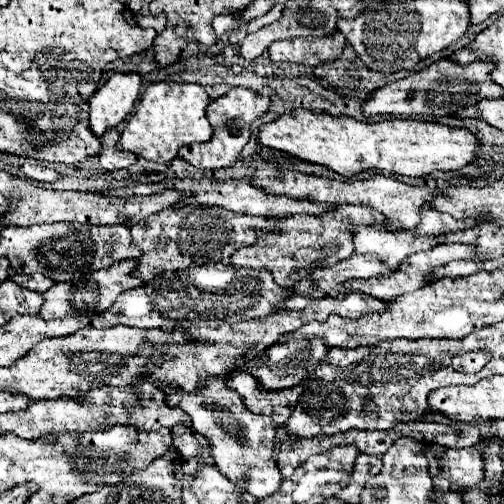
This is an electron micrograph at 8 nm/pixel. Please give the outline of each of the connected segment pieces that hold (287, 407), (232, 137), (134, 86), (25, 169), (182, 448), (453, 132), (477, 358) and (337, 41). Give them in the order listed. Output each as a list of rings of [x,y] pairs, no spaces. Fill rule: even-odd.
[[[238,371],[232,377],[226,377],[226,385],[230,385],[230,389],[236,389],[240,393],[242,401],[252,413],[270,415],[276,425],[284,425],[292,409],[298,405],[300,393],[304,391],[304,387],[300,385],[296,385],[296,389],[280,389],[280,393],[260,389],[256,377],[252,377],[246,371]]]
[[[232,87],[228,95],[222,95],[218,99],[212,99],[208,109],[206,109],[206,115],[208,115],[208,121],[214,129],[210,141],[206,143],[192,143],[192,145],[184,145],[180,149],[180,157],[186,159],[190,165],[194,167],[200,167],[200,169],[220,169],[220,167],[230,167],[242,147],[250,141],[250,125],[256,117],[260,117],[262,113],[266,113],[270,107],[270,97],[264,97],[248,87]]]
[[[112,73],[112,77],[90,97],[90,129],[102,137],[106,129],[124,121],[140,95],[140,73]]]
[[[24,164],[21,167],[21,171],[25,174],[25,176],[40,182],[54,183],[60,177],[60,174],[54,169],[41,164]]]
[[[184,423],[176,425],[176,435],[172,435],[172,441],[174,441],[174,445],[172,445],[174,451],[180,453],[180,457],[184,457],[184,459],[200,455],[204,449],[202,443],[198,441],[198,435]]]
[[[296,109],[260,127],[260,143],[286,151],[298,159],[326,165],[350,179],[360,171],[382,171],[404,177],[422,177],[432,171],[456,171],[478,157],[480,141],[468,129],[454,129],[442,123],[416,119],[388,119],[378,123],[356,121],[344,115],[312,113]]]
[[[474,351],[474,353],[466,353],[466,355],[456,355],[454,361],[452,361],[452,365],[454,365],[456,371],[476,373],[476,371],[480,371],[486,365],[488,359],[490,357],[484,351]]]
[[[336,31],[332,37],[320,39],[290,39],[290,41],[276,41],[268,47],[270,61],[292,61],[302,65],[318,65],[324,61],[334,61],[340,57],[346,45],[346,37]]]

